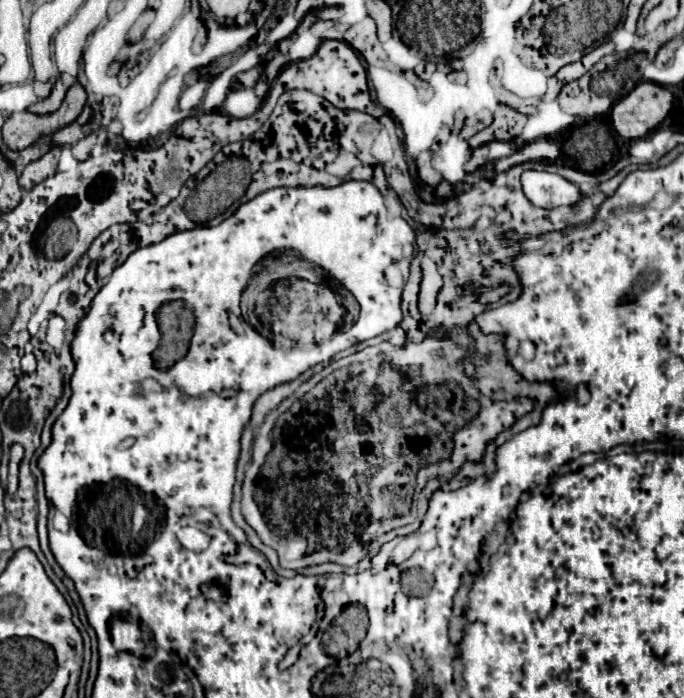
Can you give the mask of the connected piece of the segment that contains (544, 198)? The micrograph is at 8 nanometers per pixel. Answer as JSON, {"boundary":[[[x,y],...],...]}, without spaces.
{"boundary":[[[532,172],[526,174],[532,178],[532,186],[528,182],[528,198],[532,206],[536,208],[558,208],[560,204],[580,204],[584,200],[584,194],[580,192],[578,186],[570,184],[568,180],[550,174],[550,172]]]}

